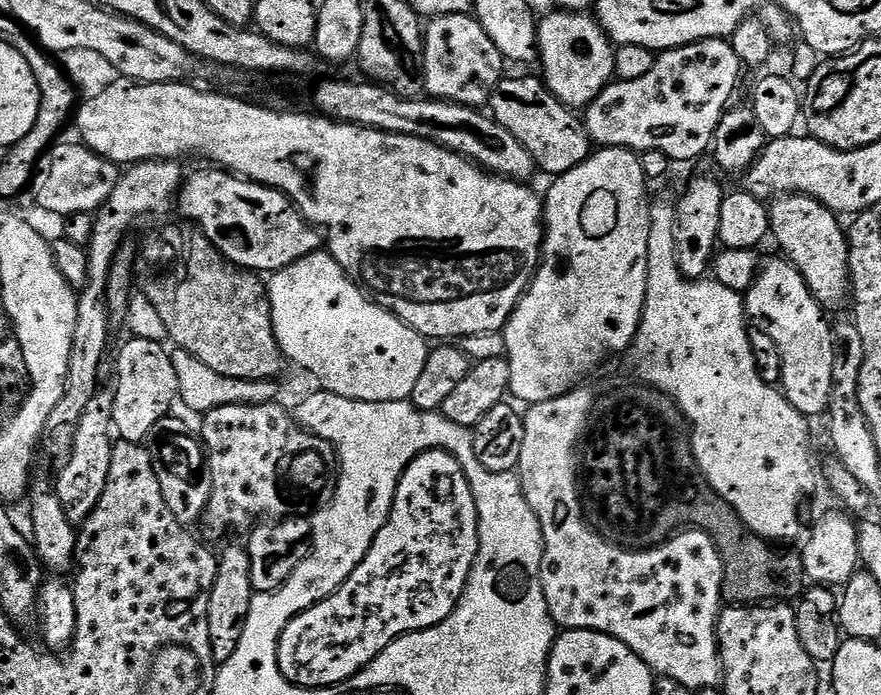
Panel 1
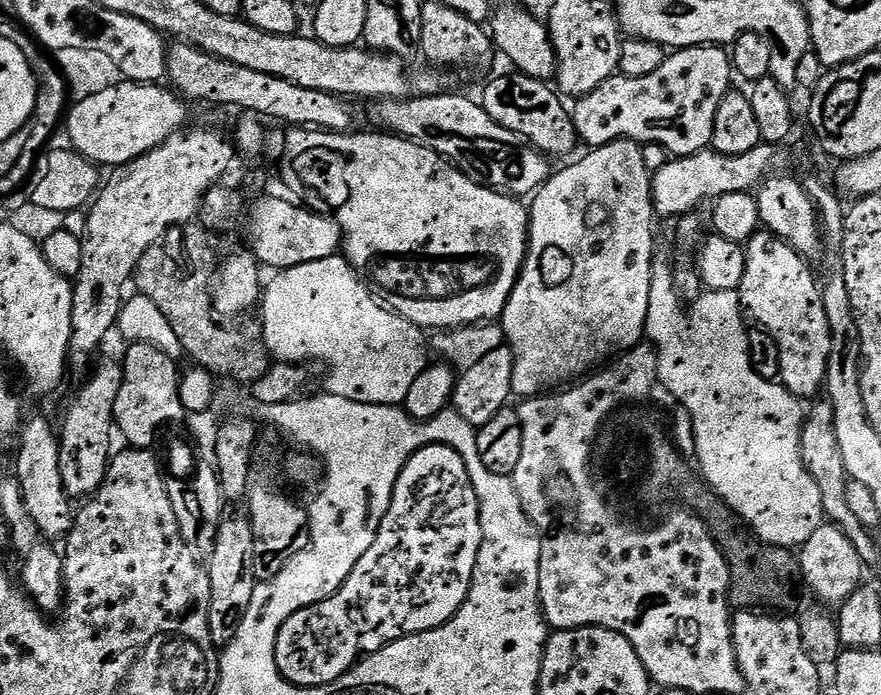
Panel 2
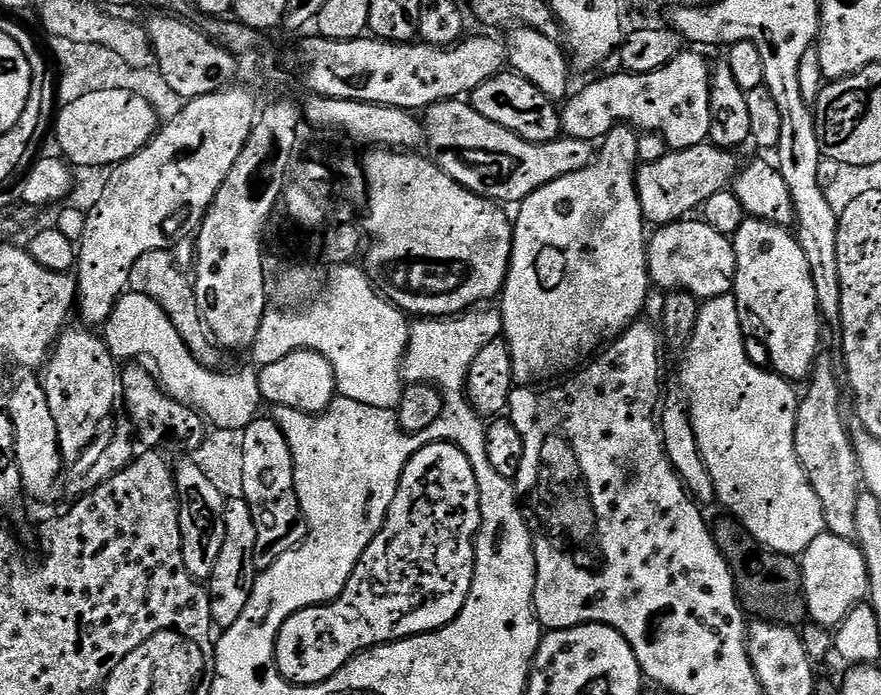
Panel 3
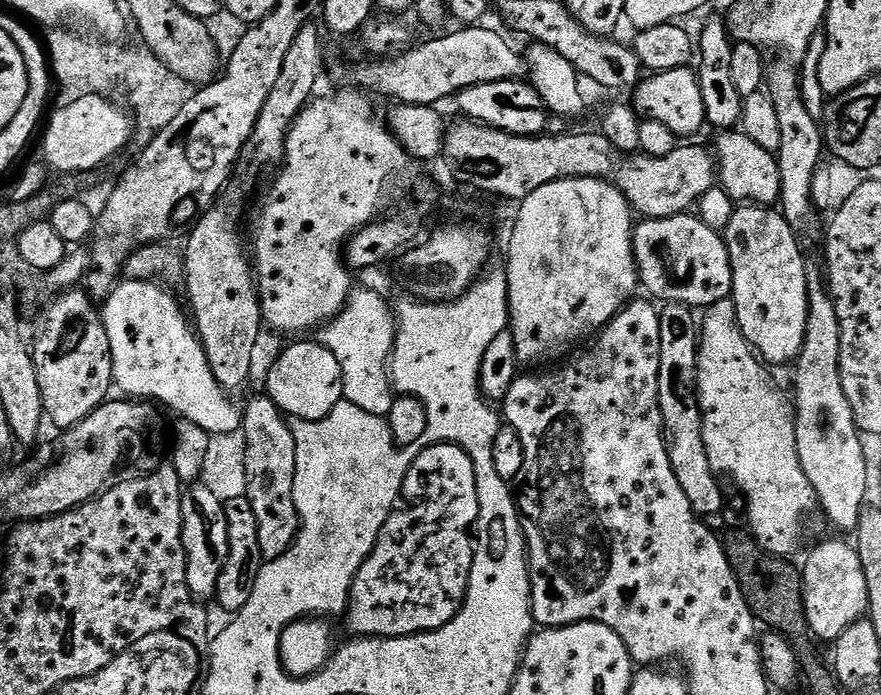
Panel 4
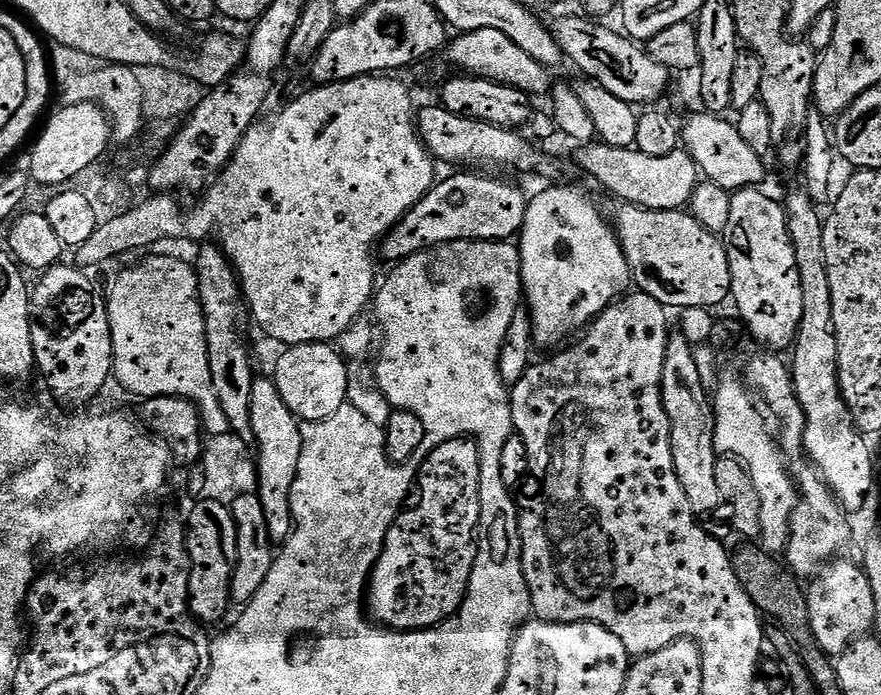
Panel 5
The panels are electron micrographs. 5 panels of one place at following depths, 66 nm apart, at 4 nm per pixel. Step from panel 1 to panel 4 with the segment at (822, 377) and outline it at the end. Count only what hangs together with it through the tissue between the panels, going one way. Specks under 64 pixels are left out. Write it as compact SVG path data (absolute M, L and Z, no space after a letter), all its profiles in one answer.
M745 203L737 207L736 213L730 218L730 226L725 228L723 233L724 245L728 247L730 254L730 266L732 267L732 295L730 297L732 305L736 308L736 321L742 330L742 334L758 353L759 359L765 365L788 364L791 365L800 356L802 342L806 342L806 318L808 317L808 264L804 256L800 253L798 234L790 226L790 222L784 216L783 211L777 210L772 206L763 204Z

